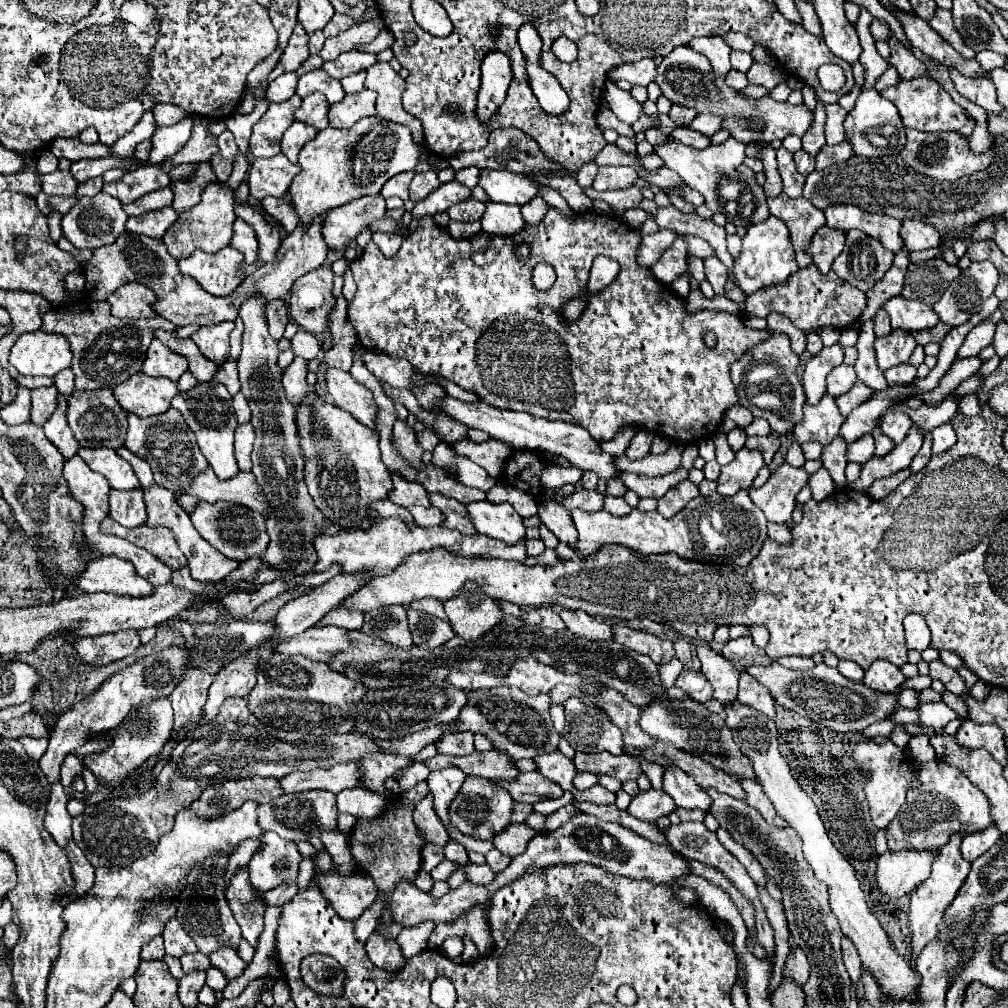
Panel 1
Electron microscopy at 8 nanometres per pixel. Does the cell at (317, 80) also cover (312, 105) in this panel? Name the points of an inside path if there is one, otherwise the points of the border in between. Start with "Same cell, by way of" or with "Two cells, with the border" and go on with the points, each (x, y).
Two cells, with the border (302, 99), (305, 98), (305, 96), (308, 96), (309, 94), (320, 92), (321, 94), (324, 94), (327, 97), (327, 102), (330, 105)

